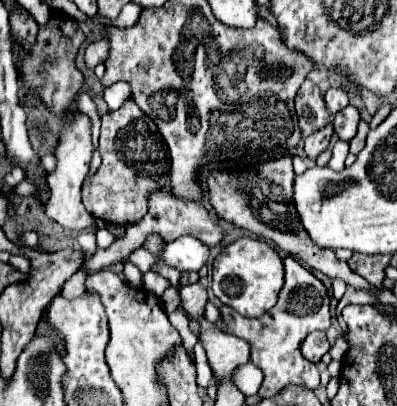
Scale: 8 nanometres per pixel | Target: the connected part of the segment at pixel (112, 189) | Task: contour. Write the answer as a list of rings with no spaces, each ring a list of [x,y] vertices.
[[[128,99],[118,111],[106,113],[100,127],[102,165],[84,181],[84,207],[96,217],[112,225],[130,225],[140,221],[148,211],[148,197],[162,189],[170,175],[168,145],[156,123]]]

